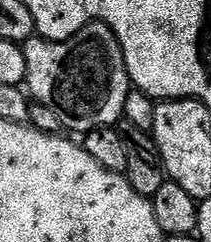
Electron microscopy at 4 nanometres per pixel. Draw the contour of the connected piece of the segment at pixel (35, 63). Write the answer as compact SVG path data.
M103 22L86 23L68 40L49 42L35 36L24 43L26 52L25 89L35 103L48 108L63 127L70 130L95 130L123 121L125 102L132 91L126 75L126 62L116 36Z

